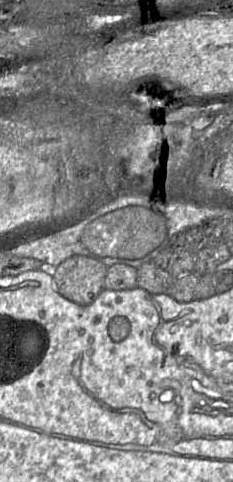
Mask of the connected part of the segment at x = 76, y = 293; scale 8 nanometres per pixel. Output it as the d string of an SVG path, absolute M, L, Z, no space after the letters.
M73 255L56 267L53 279L62 296L80 306L88 306L105 289L107 268L95 258Z

